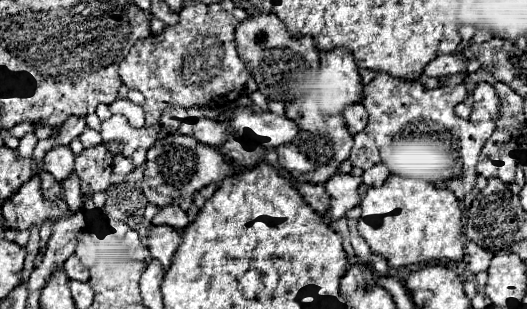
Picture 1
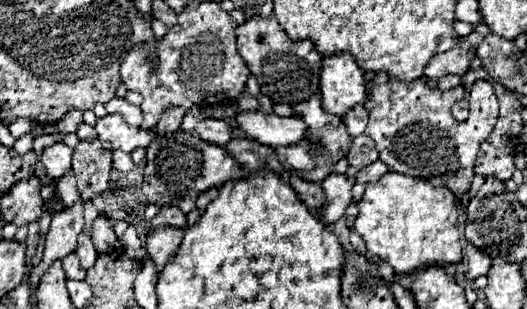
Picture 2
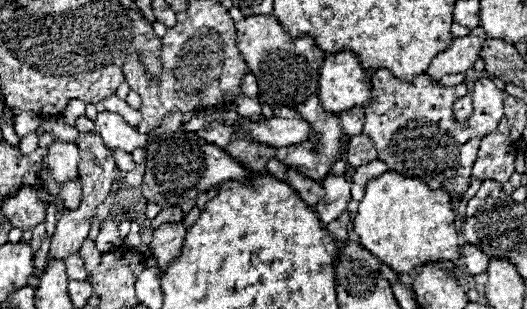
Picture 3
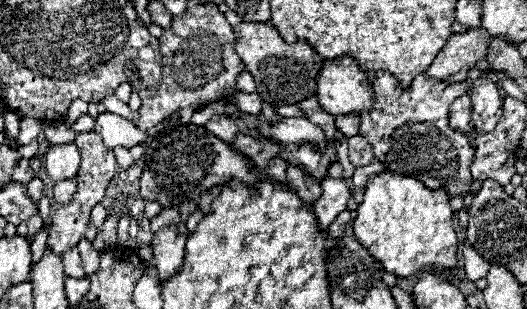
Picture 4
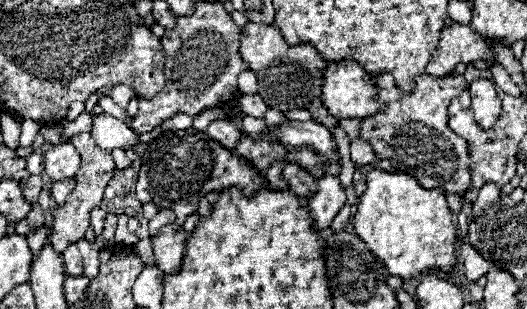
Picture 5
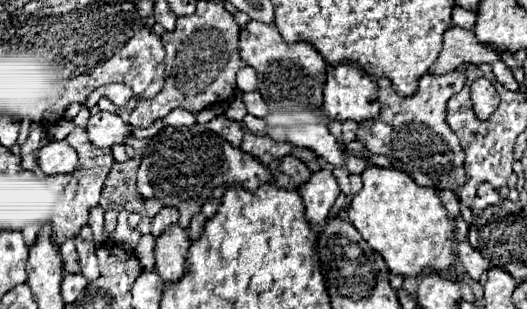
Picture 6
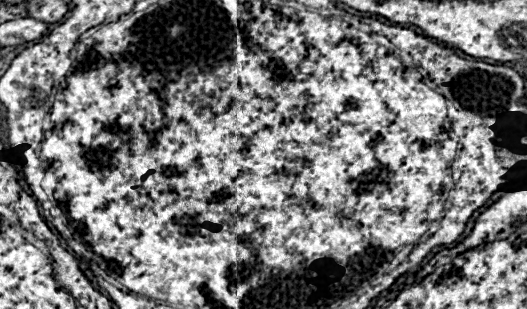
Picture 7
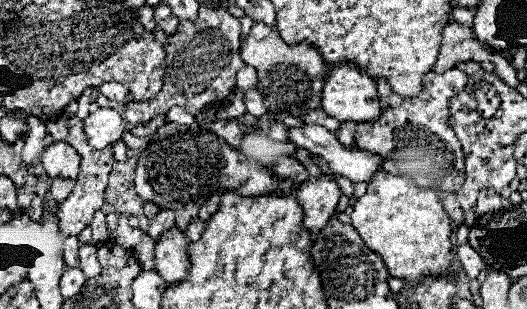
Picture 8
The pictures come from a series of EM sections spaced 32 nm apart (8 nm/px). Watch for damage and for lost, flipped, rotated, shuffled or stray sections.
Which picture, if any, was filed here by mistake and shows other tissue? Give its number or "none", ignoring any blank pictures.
7

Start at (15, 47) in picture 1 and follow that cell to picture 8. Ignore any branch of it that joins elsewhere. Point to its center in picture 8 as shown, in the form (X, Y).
(39, 64)

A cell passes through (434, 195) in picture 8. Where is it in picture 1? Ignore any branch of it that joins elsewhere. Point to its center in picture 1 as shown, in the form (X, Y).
(409, 221)

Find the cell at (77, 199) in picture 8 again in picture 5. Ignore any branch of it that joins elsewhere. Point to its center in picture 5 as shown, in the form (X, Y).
(70, 221)

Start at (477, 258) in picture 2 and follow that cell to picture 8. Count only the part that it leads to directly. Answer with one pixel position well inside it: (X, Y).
(472, 263)

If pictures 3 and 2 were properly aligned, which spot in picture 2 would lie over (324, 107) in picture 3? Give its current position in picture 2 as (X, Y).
(327, 109)

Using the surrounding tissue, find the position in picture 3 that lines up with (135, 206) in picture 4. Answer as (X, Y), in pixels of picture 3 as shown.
(137, 207)

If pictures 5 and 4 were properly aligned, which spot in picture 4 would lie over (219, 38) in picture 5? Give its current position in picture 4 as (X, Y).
(215, 38)

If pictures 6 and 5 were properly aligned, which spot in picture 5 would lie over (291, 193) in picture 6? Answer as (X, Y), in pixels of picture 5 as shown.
(292, 201)

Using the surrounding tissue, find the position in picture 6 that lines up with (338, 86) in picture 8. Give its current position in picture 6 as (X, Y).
(339, 88)

